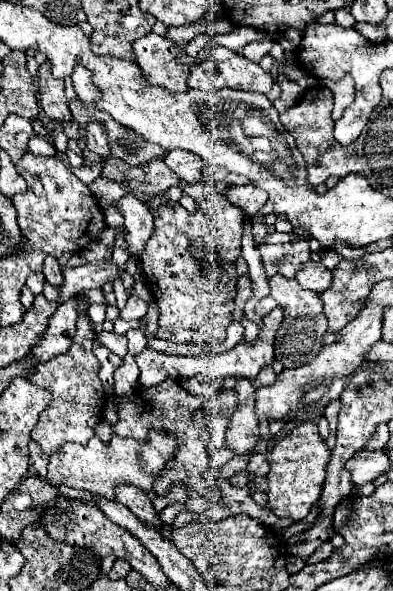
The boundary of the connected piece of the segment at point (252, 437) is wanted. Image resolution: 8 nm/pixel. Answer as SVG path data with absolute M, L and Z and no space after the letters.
M242 379L236 383L236 391L240 397L240 409L230 419L230 427L226 431L226 447L232 449L236 457L244 457L250 455L258 443L258 423L252 415L252 399L248 399L252 383L248 383L248 379Z

